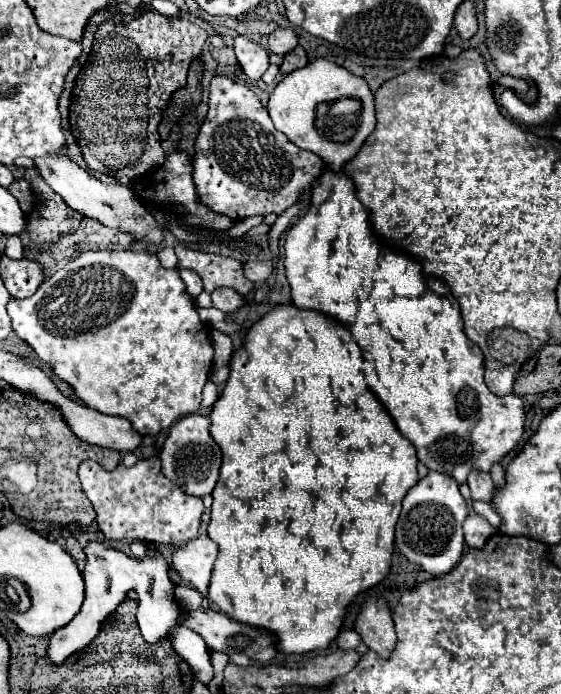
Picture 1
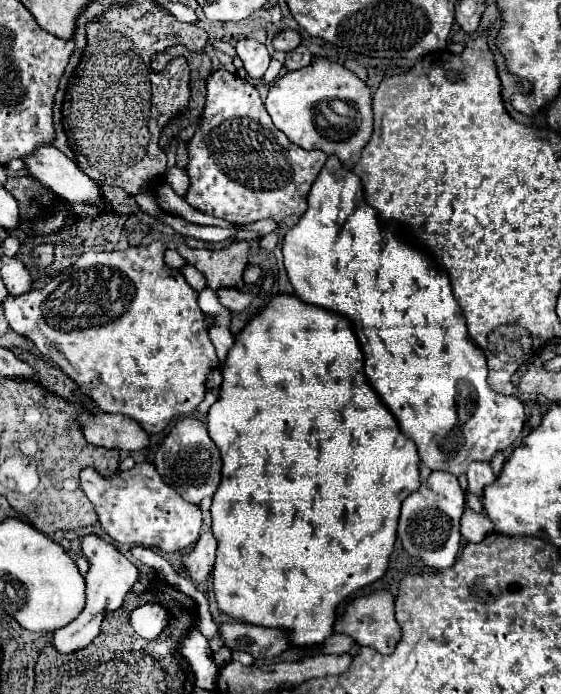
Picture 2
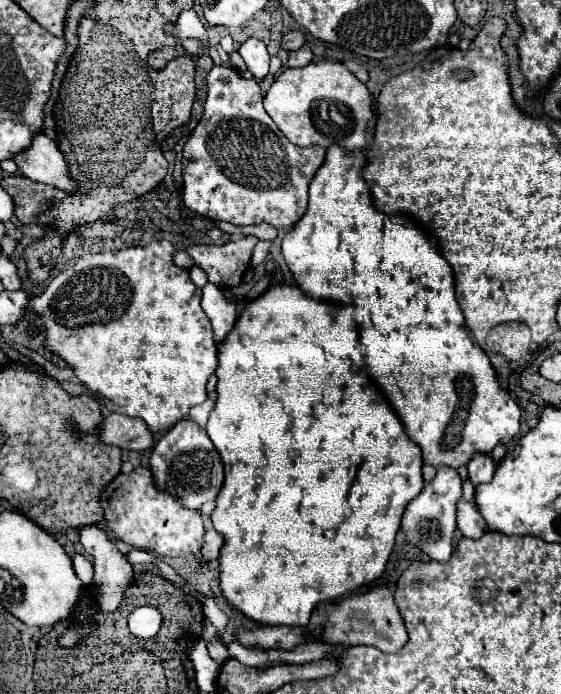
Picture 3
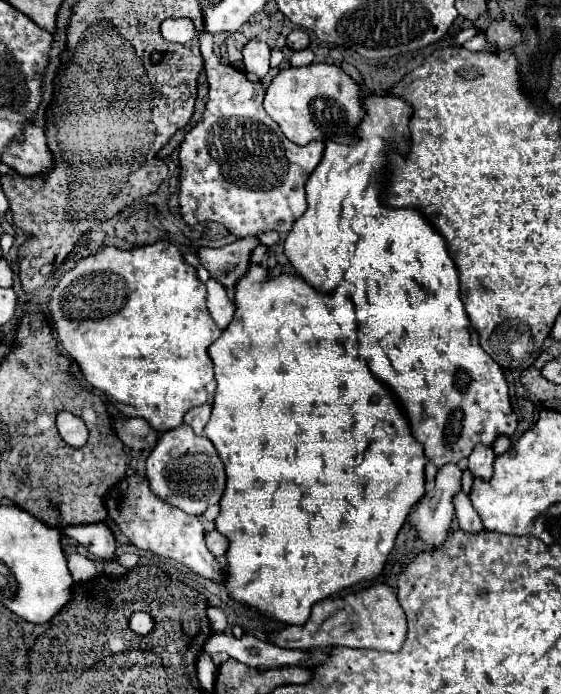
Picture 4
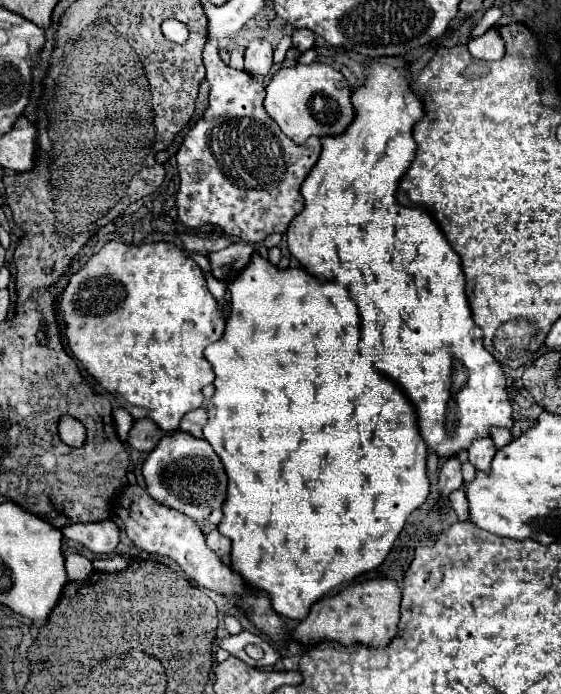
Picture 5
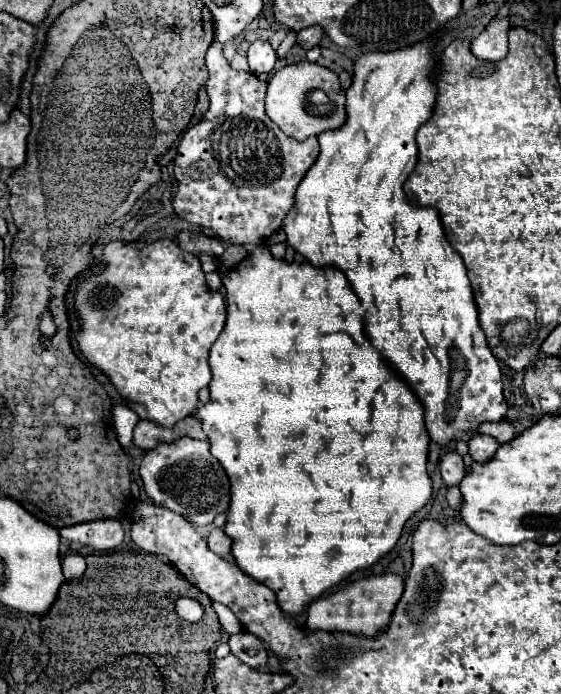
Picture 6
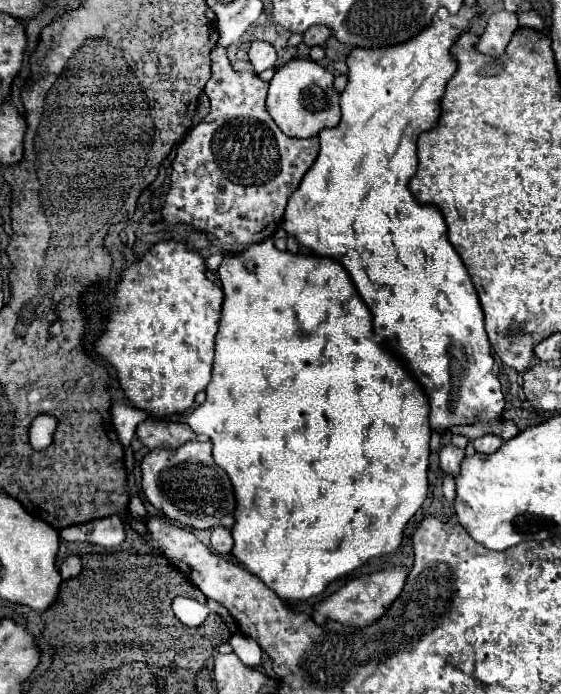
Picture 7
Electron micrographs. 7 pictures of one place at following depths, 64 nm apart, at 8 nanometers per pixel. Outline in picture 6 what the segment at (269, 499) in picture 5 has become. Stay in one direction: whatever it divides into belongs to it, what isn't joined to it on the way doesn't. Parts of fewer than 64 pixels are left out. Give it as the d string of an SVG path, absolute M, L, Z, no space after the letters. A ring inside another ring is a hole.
M264 244L256 248L248 260L236 268L236 272L222 276L222 284L226 288L228 320L222 334L210 348L210 400L196 410L196 416L204 420L202 428L208 436L210 450L220 460L230 478L230 508L222 530L232 538L232 556L236 560L236 566L242 568L242 572L250 578L276 592L276 602L280 604L282 612L298 616L304 612L304 606L308 602L316 600L328 588L346 580L352 572L370 568L396 546L406 520L432 496L432 482L427 472L432 440L424 428L424 410L412 396L412 390L404 384L404 380L400 380L400 376L392 372L392 368L388 368L384 360L380 360L372 344L376 336L364 334L364 316L360 312L360 302L350 290L350 284L344 280L344 274L340 274L336 268L318 270L310 264L288 264L284 260L272 258L268 246Z

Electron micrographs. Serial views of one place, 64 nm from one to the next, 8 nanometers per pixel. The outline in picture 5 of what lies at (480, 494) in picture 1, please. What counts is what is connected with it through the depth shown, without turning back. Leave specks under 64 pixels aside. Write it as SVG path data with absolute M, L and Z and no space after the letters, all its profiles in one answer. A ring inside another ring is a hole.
M492 438L488 440L476 440L472 444L472 448L468 450L468 460L470 464L480 470L480 472L490 472L490 462L496 454L496 448L494 448L494 442Z

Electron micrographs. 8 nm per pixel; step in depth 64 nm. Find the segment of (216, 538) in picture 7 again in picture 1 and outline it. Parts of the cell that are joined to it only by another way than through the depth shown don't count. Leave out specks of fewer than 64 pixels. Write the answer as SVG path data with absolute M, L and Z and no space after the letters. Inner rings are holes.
M202 534L196 540L190 540L184 546L176 548L172 554L172 570L176 570L180 578L192 584L196 590L206 592L216 556L216 544L206 534Z

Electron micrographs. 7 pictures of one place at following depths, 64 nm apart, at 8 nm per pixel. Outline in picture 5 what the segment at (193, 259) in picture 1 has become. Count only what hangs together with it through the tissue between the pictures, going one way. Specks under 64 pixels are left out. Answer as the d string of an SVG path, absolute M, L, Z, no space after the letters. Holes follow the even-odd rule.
M234 242L220 252L210 252L208 260L210 260L212 276L226 282L234 280L248 266L252 252L254 252L254 246L248 242Z

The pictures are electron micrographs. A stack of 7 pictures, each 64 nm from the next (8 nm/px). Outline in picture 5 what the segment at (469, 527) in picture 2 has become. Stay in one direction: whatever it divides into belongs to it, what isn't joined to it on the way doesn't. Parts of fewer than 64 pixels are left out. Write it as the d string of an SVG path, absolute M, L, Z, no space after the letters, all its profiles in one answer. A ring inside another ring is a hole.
M456 490L450 496L450 508L454 508L456 516L460 522L470 522L470 512L468 512L468 500L464 490Z

